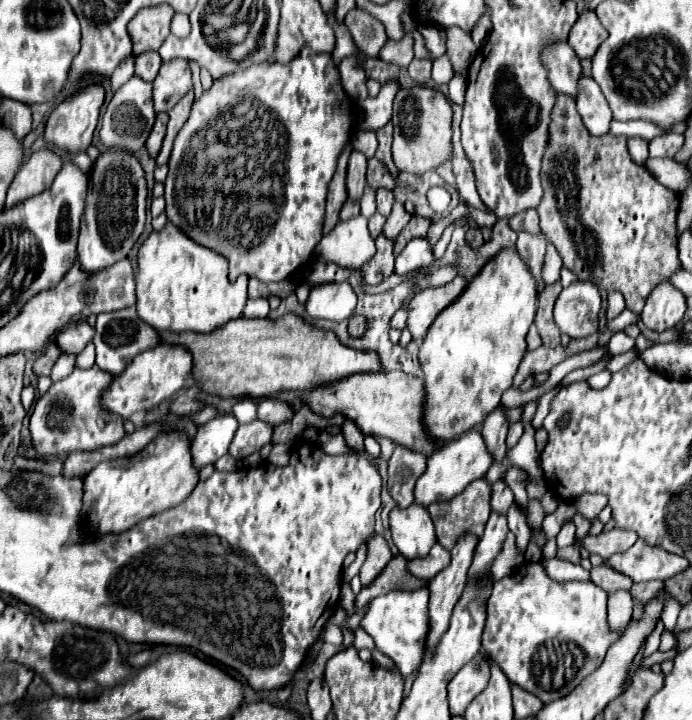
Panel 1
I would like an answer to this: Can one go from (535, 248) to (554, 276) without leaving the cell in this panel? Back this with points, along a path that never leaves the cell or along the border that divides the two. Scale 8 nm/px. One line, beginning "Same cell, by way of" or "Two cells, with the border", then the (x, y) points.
Two cells, with the border (547, 285), (544, 282), (544, 279), (542, 278), (541, 271), (543, 268), (547, 245), (549, 243)

